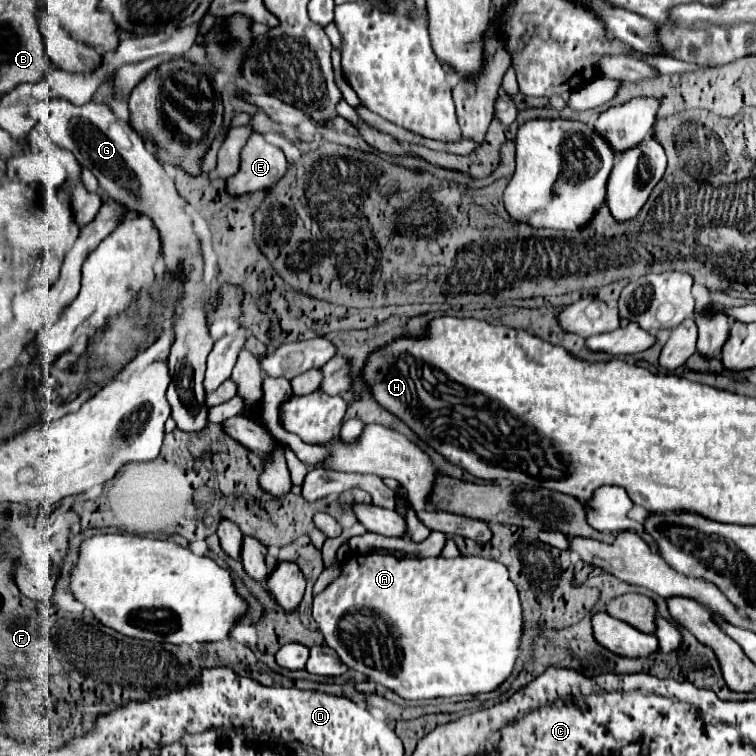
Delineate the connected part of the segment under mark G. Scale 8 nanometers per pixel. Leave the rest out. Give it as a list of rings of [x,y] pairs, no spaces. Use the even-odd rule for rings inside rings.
[[[52,100],[50,112],[44,114],[42,124],[48,130],[48,136],[60,148],[70,150],[76,156],[76,160],[82,164],[82,168],[88,168],[96,176],[100,188],[108,194],[108,198],[116,198],[116,202],[124,202],[124,206],[128,206],[128,212],[144,214],[144,216],[152,218],[152,224],[156,224],[156,230],[160,232],[160,240],[162,240],[164,264],[166,264],[168,272],[172,276],[180,278],[180,282],[182,282],[182,302],[180,302],[176,320],[172,324],[174,344],[172,344],[170,356],[168,356],[168,372],[170,372],[172,382],[168,386],[166,398],[168,398],[170,408],[172,408],[172,418],[176,420],[180,430],[184,430],[184,432],[202,430],[208,424],[208,418],[206,418],[208,408],[204,404],[206,394],[204,394],[204,388],[202,388],[202,380],[204,380],[204,372],[206,372],[206,356],[210,354],[214,340],[208,332],[208,320],[206,320],[208,318],[208,306],[204,304],[204,292],[206,292],[204,274],[202,274],[204,256],[202,256],[202,250],[200,250],[200,238],[192,230],[192,218],[186,214],[186,200],[180,198],[180,194],[174,188],[174,180],[166,174],[164,166],[156,160],[156,156],[146,148],[144,140],[130,128],[130,124],[126,120],[120,122],[108,106],[94,104],[94,102],[88,102],[84,106],[74,106],[74,104],[68,104],[66,100]]]

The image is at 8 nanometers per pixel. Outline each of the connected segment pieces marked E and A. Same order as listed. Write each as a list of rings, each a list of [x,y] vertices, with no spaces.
[[[252,134],[240,154],[240,170],[226,178],[226,190],[232,196],[252,194],[272,188],[288,170],[280,148],[270,146],[260,134]]]
[[[384,554],[352,556],[344,572],[314,598],[314,620],[326,644],[342,662],[370,680],[394,690],[404,700],[476,696],[504,684],[518,660],[524,630],[522,604],[504,564],[480,558],[394,558]]]

